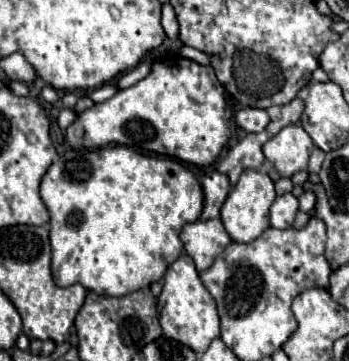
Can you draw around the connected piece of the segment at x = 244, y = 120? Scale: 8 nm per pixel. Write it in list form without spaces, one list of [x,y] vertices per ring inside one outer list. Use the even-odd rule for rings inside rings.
[[[243,108],[237,112],[235,122],[245,130],[245,132],[263,132],[265,126],[271,122],[269,114],[259,108]]]

